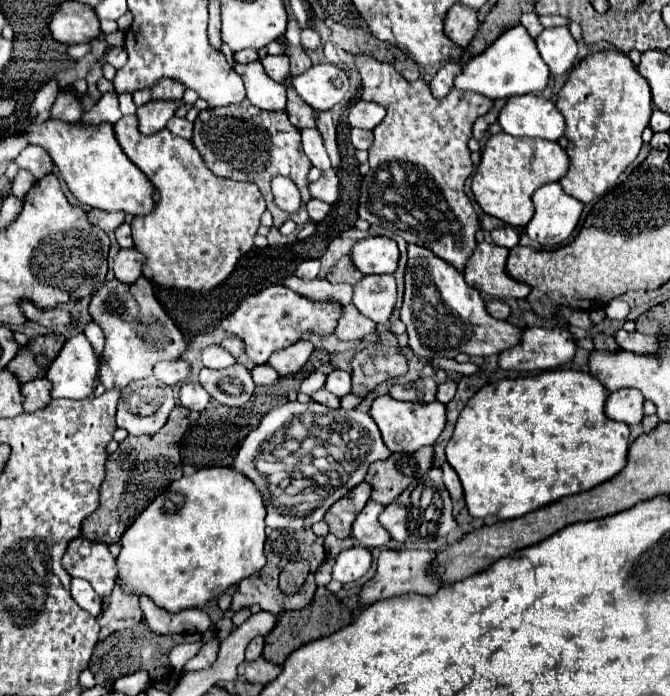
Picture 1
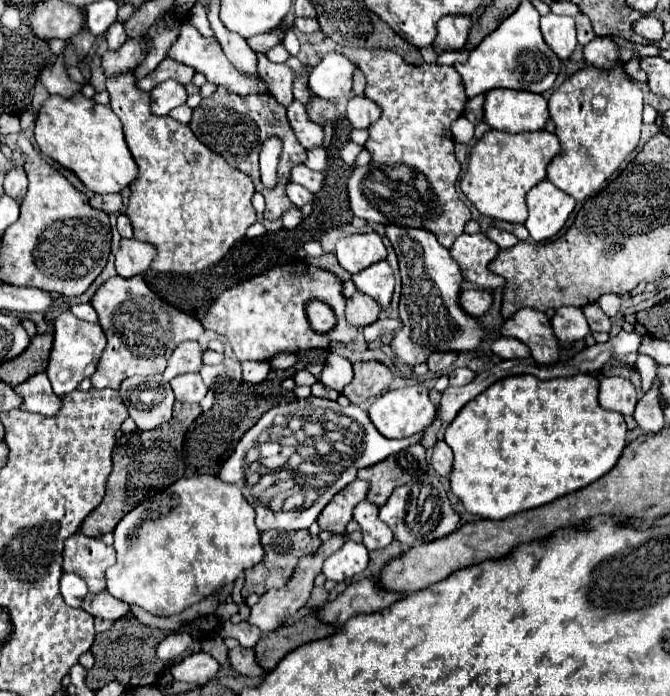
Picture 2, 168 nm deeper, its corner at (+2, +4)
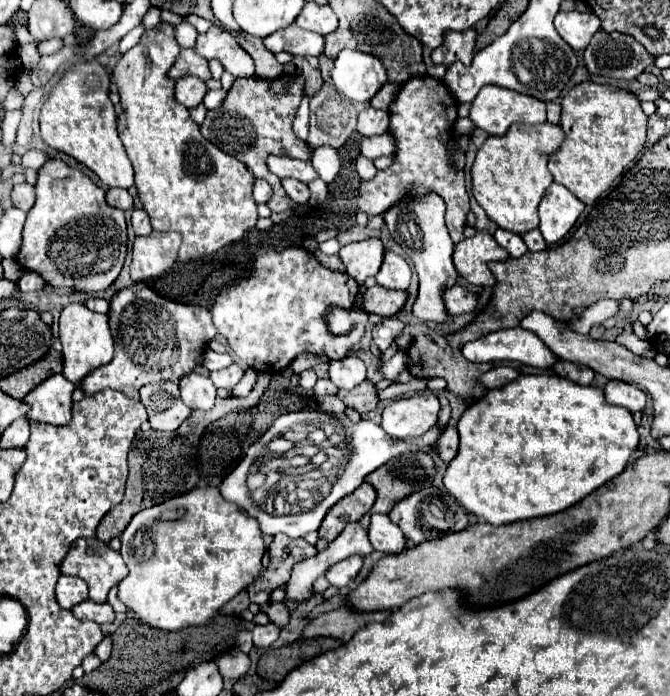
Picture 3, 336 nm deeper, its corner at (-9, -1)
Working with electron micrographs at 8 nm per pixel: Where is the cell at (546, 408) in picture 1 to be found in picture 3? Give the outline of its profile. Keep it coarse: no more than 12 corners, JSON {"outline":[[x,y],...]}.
{"outline":[[521,376],[467,406],[447,492],[493,526],[627,466],[603,390]]}

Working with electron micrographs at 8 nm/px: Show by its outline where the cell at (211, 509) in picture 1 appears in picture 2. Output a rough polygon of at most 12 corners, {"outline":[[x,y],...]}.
{"outline":[[182,477],[114,529],[108,591],[152,615],[262,557],[236,483]]}

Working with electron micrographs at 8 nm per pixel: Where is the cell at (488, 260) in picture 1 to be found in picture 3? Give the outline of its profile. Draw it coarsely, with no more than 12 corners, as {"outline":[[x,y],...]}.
{"outline":[[487,230],[455,244],[453,264],[475,286],[493,286],[491,260],[507,260]]}

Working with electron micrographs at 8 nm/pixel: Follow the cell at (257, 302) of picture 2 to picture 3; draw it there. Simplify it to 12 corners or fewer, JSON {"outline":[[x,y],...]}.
{"outline":[[257,248],[219,292],[217,332],[253,370],[299,354],[347,356],[365,328],[331,334],[359,284],[313,252]]}

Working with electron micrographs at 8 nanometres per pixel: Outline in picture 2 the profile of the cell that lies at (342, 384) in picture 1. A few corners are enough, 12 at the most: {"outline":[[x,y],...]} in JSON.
{"outline":[[330,355],[320,381],[342,391],[352,381],[352,363]]}

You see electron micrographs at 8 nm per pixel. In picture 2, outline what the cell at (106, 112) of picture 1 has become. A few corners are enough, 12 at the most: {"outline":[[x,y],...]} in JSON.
{"outline":[[128,39],[102,57],[106,77],[138,67],[146,57],[146,39]]}

